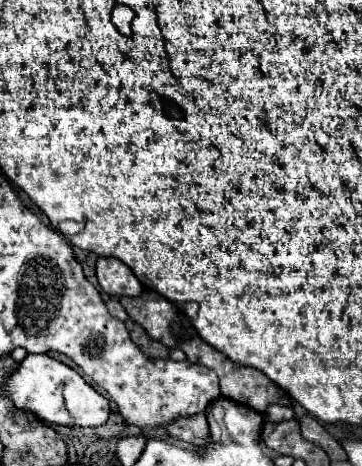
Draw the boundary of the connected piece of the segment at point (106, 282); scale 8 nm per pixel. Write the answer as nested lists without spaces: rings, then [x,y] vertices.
[[[117,258],[97,260],[97,280],[109,296],[139,296],[143,292],[143,284],[133,270]]]

